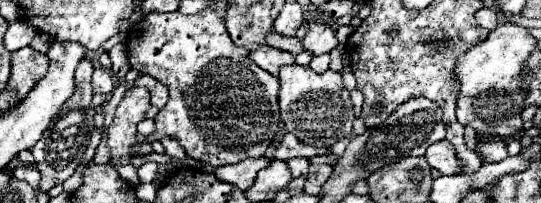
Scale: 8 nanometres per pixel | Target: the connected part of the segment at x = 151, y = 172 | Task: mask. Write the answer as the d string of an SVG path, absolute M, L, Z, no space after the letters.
M146 162L142 164L139 169L137 169L137 175L139 175L139 181L141 183L151 183L153 179L155 179L157 173L158 165L150 164L150 162Z

